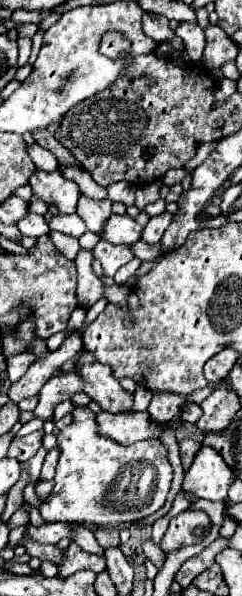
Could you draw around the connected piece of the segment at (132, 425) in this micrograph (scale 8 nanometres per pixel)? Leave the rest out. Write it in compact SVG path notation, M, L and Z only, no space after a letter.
M99 412L95 416L95 422L97 422L99 434L115 440L117 444L133 444L139 440L159 438L165 428L163 426L149 426L149 418L145 418L145 414L147 412L135 412L135 414Z

